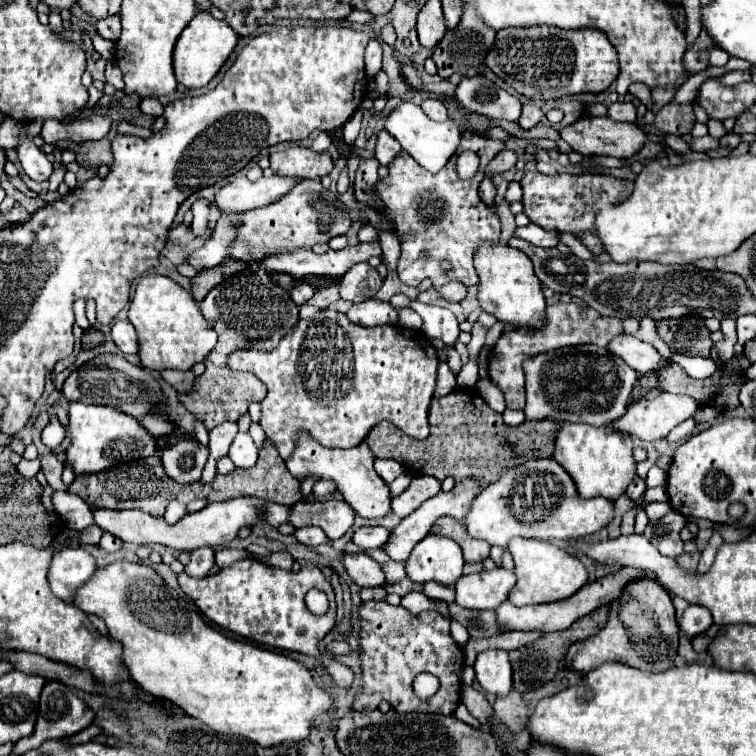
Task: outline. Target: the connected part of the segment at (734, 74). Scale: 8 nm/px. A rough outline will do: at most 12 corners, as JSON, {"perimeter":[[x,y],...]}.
{"perimeter":[[733,70],[716,77],[726,86],[751,80],[750,71]]}

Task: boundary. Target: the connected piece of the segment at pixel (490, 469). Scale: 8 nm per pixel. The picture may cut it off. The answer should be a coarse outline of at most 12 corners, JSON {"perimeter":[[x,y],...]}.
{"perimeter":[[473,388],[433,398],[425,440],[365,442],[411,476],[477,478],[553,458],[557,422],[511,428]]}

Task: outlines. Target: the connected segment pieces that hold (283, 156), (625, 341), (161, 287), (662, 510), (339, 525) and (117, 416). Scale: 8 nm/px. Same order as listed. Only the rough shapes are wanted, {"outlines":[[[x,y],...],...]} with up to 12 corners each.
{"outlines":[[[291,146],[273,152],[273,174],[321,180],[333,170],[327,152]],[[619,334],[609,352],[635,372],[661,368],[661,354],[647,342]],[[139,280],[129,322],[149,370],[191,370],[217,344],[191,294]],[[653,502],[645,508],[651,522],[671,512],[669,502]],[[309,496],[291,506],[289,524],[319,526],[337,540],[353,526],[345,500]],[[71,402],[75,474],[157,452],[137,418]]]}

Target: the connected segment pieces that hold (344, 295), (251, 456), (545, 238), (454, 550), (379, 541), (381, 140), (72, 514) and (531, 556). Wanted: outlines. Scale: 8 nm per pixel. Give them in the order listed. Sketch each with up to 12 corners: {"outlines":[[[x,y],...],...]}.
{"outlines":[[[367,262],[355,264],[339,282],[347,302],[373,298],[383,280]],[[239,432],[229,458],[237,468],[257,462],[257,446],[249,432]],[[537,224],[515,230],[515,236],[539,248],[559,244],[559,234]],[[427,534],[405,570],[413,582],[449,586],[465,560],[455,540]],[[383,526],[357,528],[351,542],[361,550],[383,548],[389,530]],[[381,130],[377,136],[375,158],[387,166],[401,146]],[[55,490],[53,506],[69,528],[95,522],[91,508],[71,492]],[[513,538],[515,606],[569,598],[587,582],[563,548]]]}

